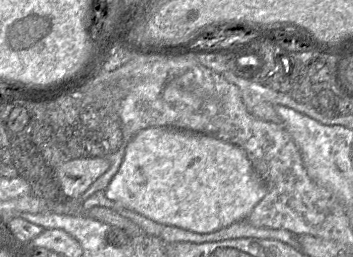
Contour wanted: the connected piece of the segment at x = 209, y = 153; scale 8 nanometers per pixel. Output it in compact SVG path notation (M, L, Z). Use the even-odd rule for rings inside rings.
M176 125L148 127L129 141L123 161L105 189L106 197L163 225L196 233L211 233L246 220L266 195L267 189L247 153L239 146L211 137L194 134Z

